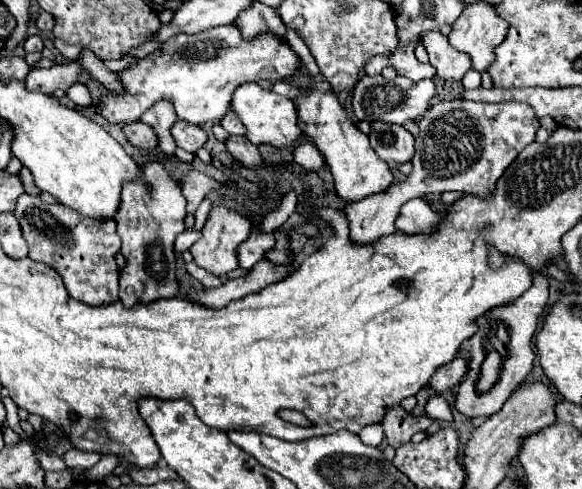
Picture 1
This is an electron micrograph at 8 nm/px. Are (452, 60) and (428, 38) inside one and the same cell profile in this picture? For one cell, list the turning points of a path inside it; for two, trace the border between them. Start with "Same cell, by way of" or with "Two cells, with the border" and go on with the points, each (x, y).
Same cell, by way of (442, 51)

